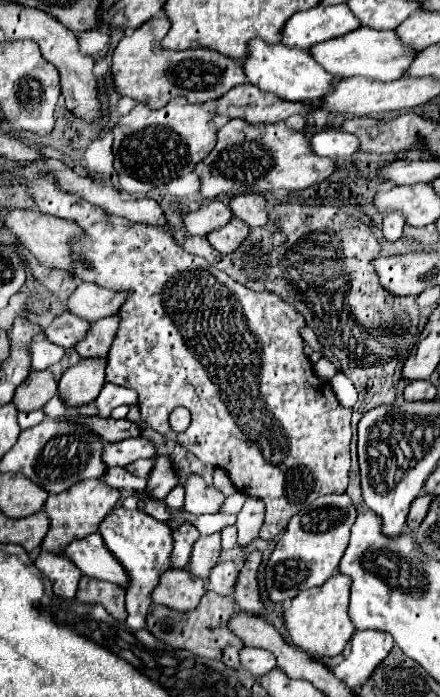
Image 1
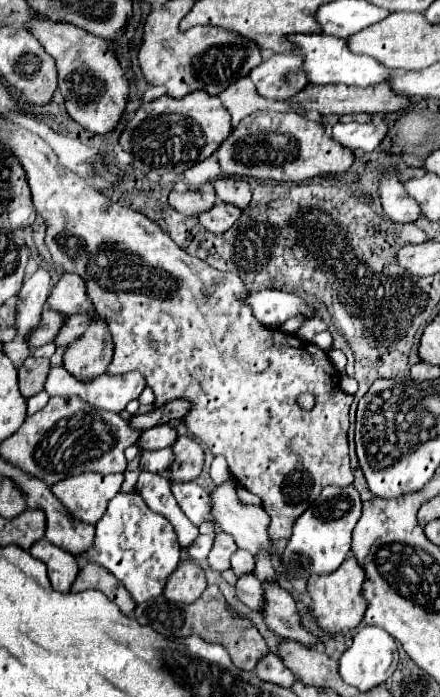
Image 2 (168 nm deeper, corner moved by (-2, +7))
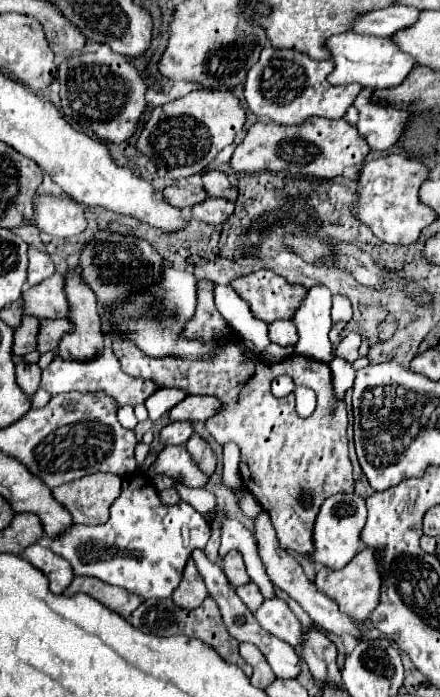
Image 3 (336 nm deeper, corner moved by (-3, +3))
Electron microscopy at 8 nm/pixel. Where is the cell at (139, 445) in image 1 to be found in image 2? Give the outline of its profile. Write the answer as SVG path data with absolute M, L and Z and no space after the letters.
M155 425L153 429L143 431L143 435L137 441L137 447L141 449L163 449L163 447L171 447L177 439L177 429L171 425Z

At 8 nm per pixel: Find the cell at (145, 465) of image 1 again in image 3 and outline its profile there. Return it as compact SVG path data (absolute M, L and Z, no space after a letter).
M168 445L164 447L154 463L148 467L146 475L152 479L156 473L162 473L162 475L168 475L168 477L174 477L178 479L178 483L186 485L186 487L204 487L206 483L206 475L196 467L196 463L190 459L188 451L184 445Z

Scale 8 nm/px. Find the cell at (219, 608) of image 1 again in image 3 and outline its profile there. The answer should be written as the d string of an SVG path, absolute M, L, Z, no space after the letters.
M206 597L204 603L194 609L194 611L186 611L178 605L172 603L172 599L146 599L132 615L130 615L130 623L144 631L144 633L150 633L150 635L158 635L158 637L172 637L172 635L186 635L186 637L196 637L208 645L212 645L220 657L224 657L228 663L234 663L234 665L240 665L242 671L246 673L246 677L252 675L252 667L242 661L242 657L238 655L238 641L232 639L232 635L228 635L224 623L222 623L222 617L220 617L220 611L218 611L218 605L212 597Z

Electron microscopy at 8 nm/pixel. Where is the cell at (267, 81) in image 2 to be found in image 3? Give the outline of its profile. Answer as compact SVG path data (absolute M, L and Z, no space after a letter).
M266 47L258 63L250 69L246 77L244 97L254 115L270 117L274 123L280 125L296 125L312 115L340 119L346 113L346 109L354 103L362 87L358 83L334 87L326 81L328 71L332 71L330 61L312 61L298 51Z

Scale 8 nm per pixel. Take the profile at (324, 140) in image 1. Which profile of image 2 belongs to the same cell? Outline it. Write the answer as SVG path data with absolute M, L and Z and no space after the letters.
M383 113L371 115L369 123L337 123L333 125L333 139L347 149L373 151L387 135L387 123Z

